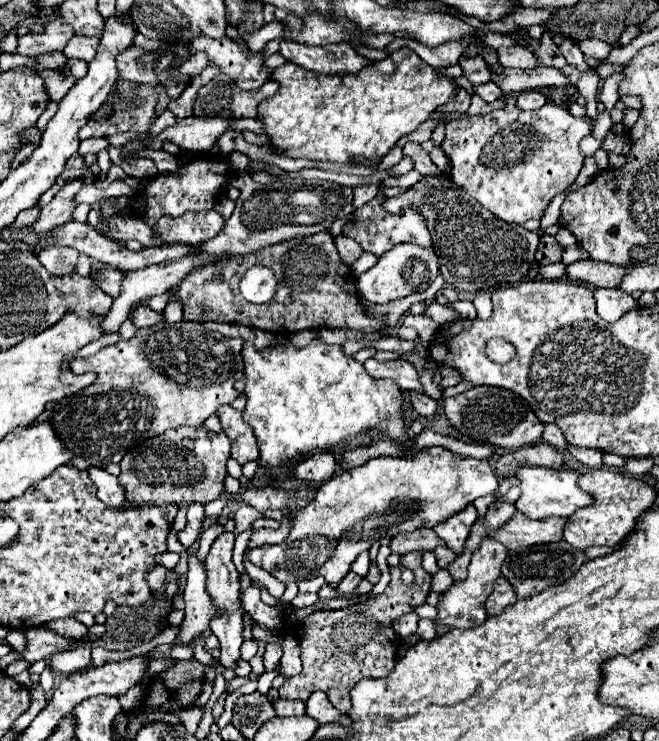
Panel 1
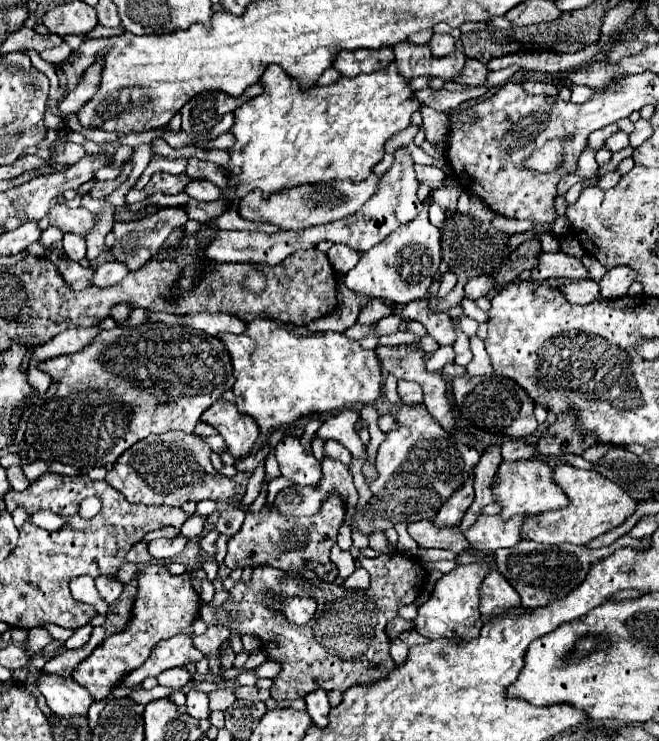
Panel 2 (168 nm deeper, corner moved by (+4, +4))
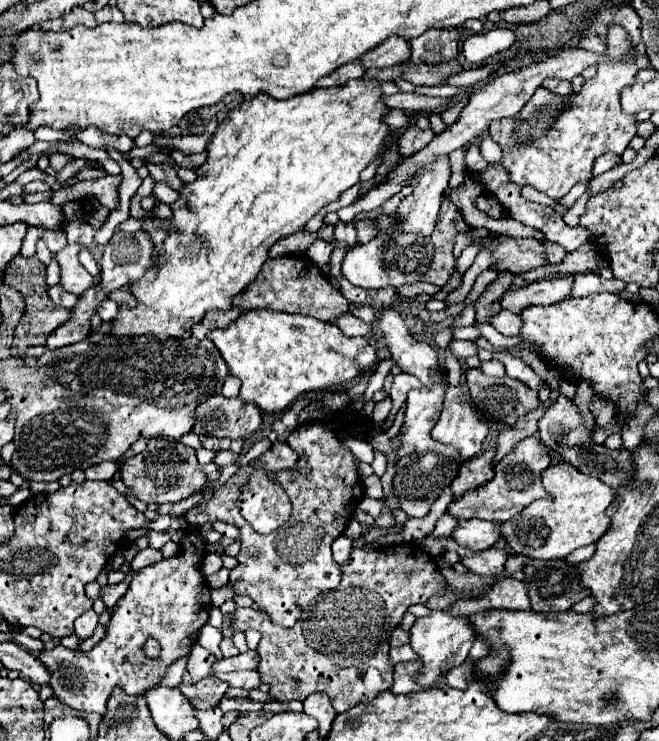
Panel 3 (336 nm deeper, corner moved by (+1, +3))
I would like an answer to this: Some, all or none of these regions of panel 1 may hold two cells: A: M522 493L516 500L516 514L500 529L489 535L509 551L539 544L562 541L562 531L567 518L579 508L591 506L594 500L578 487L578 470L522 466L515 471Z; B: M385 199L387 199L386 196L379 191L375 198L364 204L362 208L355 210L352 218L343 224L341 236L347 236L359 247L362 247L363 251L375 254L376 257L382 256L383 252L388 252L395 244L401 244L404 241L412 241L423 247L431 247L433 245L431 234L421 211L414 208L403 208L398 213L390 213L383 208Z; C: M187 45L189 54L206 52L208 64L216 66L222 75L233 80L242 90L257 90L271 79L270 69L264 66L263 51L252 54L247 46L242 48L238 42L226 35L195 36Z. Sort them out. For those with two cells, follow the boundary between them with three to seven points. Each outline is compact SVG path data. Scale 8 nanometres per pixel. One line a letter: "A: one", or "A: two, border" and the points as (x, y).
A: two, border (516, 511), (530, 519), (540, 519), (550, 515), (566, 518)
B: one
C: one

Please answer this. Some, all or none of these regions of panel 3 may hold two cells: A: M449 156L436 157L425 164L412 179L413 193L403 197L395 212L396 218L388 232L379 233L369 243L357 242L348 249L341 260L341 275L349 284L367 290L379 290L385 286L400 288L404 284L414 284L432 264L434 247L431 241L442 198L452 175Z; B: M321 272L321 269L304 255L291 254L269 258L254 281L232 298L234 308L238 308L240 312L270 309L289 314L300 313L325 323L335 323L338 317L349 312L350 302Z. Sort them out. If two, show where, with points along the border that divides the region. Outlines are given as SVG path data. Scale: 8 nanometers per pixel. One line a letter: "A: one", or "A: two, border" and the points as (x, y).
A: one
B: one

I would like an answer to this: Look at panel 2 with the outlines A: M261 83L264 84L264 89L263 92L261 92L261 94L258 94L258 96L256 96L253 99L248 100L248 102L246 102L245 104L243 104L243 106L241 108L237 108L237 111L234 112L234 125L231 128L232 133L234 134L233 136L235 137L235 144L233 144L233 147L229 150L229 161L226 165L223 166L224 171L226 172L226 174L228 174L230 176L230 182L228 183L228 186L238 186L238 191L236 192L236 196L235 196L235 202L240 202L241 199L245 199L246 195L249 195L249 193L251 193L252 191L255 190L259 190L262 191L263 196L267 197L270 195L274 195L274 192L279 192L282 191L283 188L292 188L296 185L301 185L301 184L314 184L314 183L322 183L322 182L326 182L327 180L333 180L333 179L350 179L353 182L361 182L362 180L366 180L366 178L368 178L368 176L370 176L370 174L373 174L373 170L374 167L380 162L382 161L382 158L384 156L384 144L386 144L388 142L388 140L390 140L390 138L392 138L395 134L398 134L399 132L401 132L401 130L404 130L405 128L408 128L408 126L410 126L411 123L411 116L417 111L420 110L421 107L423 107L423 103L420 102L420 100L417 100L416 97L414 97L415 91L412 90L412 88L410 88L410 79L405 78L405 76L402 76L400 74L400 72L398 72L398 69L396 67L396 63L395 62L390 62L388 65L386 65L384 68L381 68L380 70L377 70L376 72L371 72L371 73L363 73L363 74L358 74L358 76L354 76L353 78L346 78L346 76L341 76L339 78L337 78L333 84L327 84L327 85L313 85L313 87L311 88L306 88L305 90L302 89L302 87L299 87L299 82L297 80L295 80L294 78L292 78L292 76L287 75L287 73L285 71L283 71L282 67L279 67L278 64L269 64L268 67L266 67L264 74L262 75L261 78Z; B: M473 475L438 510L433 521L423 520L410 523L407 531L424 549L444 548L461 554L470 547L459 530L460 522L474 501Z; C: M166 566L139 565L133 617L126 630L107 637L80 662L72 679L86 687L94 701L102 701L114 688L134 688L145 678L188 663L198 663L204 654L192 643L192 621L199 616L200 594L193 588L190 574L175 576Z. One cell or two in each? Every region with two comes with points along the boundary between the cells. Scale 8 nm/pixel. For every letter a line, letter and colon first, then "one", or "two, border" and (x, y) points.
A: one
B: two, border (433, 521), (439, 528), (458, 527)
C: two, border (191, 635), (179, 632), (161, 639), (145, 661), (131, 670), (115, 687)

